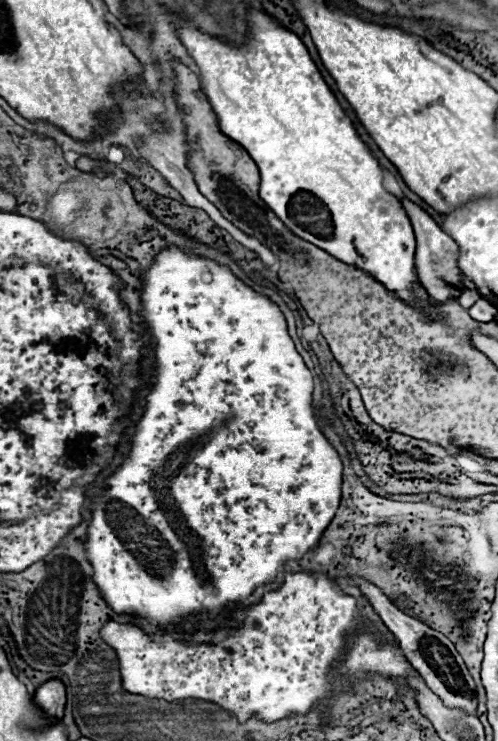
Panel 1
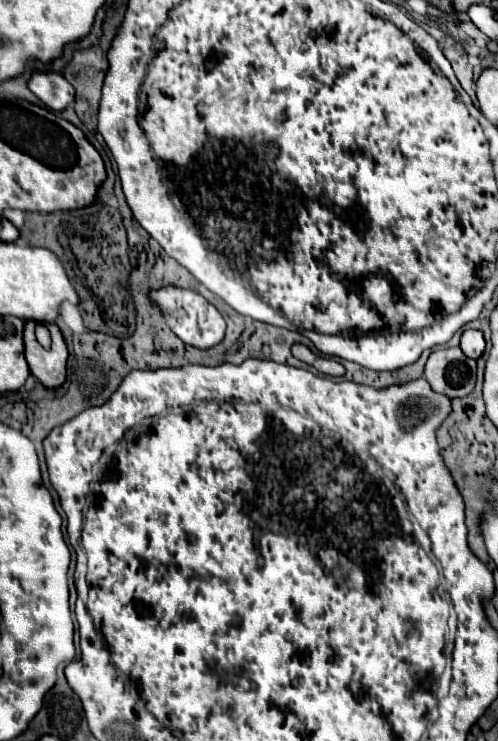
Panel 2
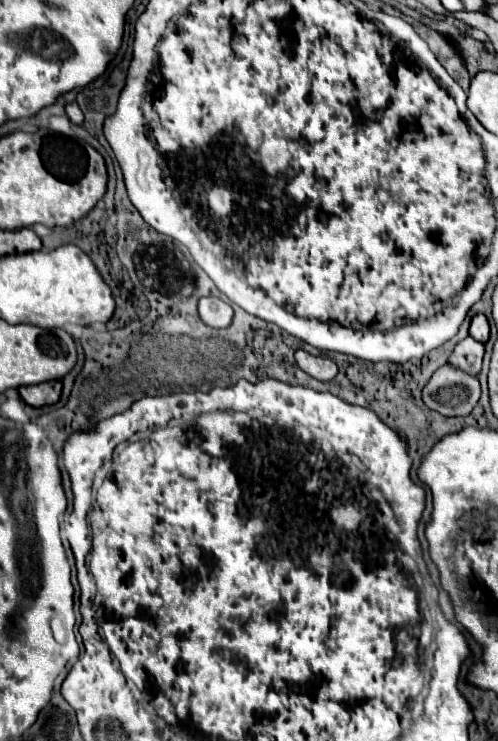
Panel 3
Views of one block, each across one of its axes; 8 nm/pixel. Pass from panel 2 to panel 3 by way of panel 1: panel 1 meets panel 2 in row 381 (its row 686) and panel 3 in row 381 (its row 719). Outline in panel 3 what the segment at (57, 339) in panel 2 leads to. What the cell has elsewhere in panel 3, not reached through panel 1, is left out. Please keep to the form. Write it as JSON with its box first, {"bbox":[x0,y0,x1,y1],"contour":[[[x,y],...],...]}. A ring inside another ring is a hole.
{"bbox":[18,380,62,408],"contour":[[[54,380],[54,382],[42,382],[36,386],[26,386],[26,388],[20,386],[18,392],[26,404],[42,408],[42,406],[50,406],[58,402],[60,392],[62,392],[62,382]]]}

